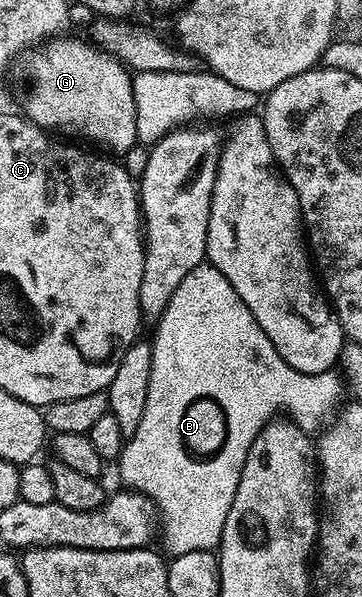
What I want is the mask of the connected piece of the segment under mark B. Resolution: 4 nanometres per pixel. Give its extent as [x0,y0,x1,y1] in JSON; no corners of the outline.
[119,263,342,557]

